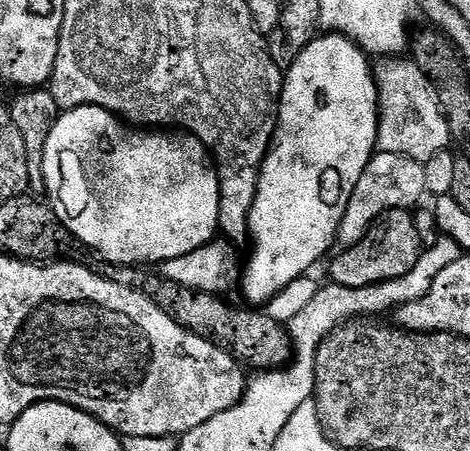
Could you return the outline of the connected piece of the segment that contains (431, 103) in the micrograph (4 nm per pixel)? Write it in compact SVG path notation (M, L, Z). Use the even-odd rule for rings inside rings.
M383 57L374 64L373 70L379 90L376 148L385 153L397 153L401 157L416 159L421 164L437 153L448 150L452 141L445 113L429 77L421 73L418 65L407 57Z

